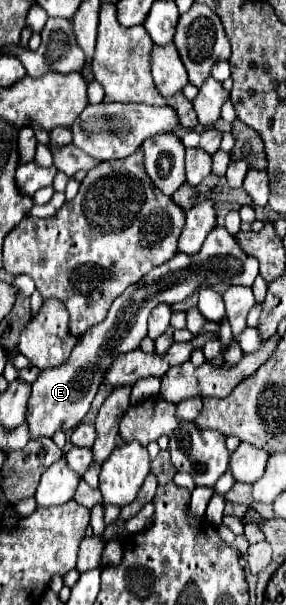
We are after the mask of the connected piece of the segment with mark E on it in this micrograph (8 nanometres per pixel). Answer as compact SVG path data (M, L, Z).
M215 228L195 256L183 256L181 252L167 264L153 268L147 276L143 276L143 280L139 280L139 284L127 288L111 304L109 314L101 324L93 326L87 334L79 338L77 346L63 366L43 370L41 376L31 384L33 392L27 402L27 422L31 438L53 436L57 430L71 432L85 418L111 360L115 358L115 354L139 348L141 340L147 336L147 318L157 304L183 302L203 286L253 286L257 274L259 260L245 254L225 228Z

